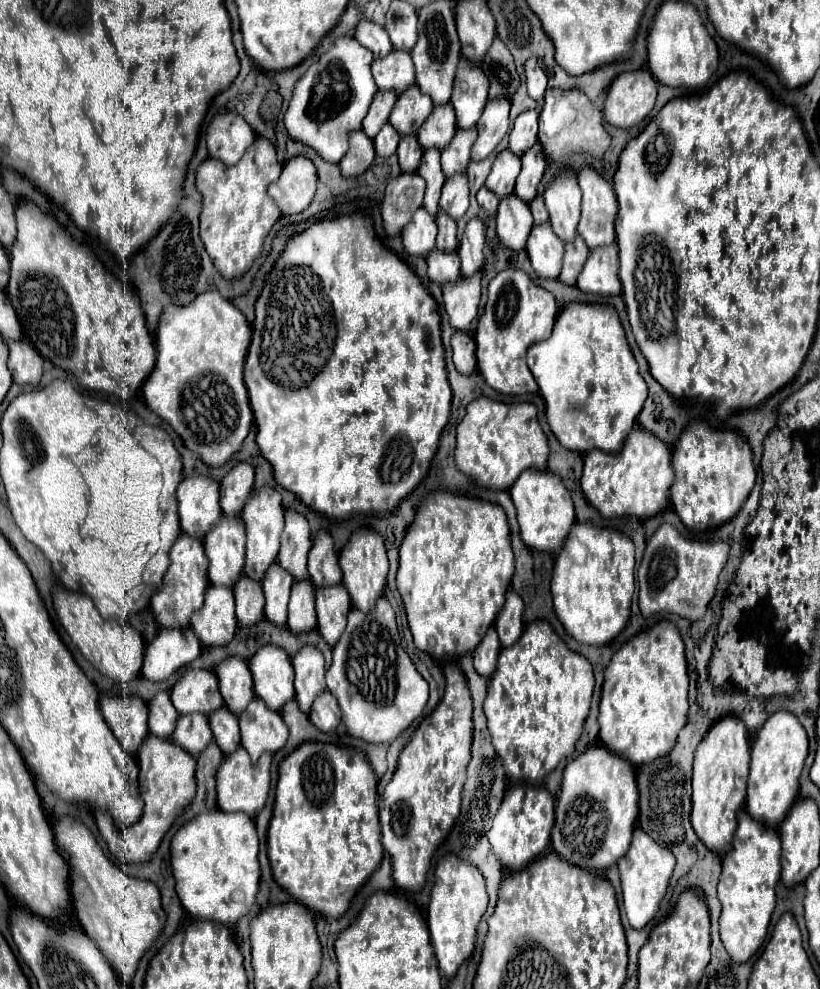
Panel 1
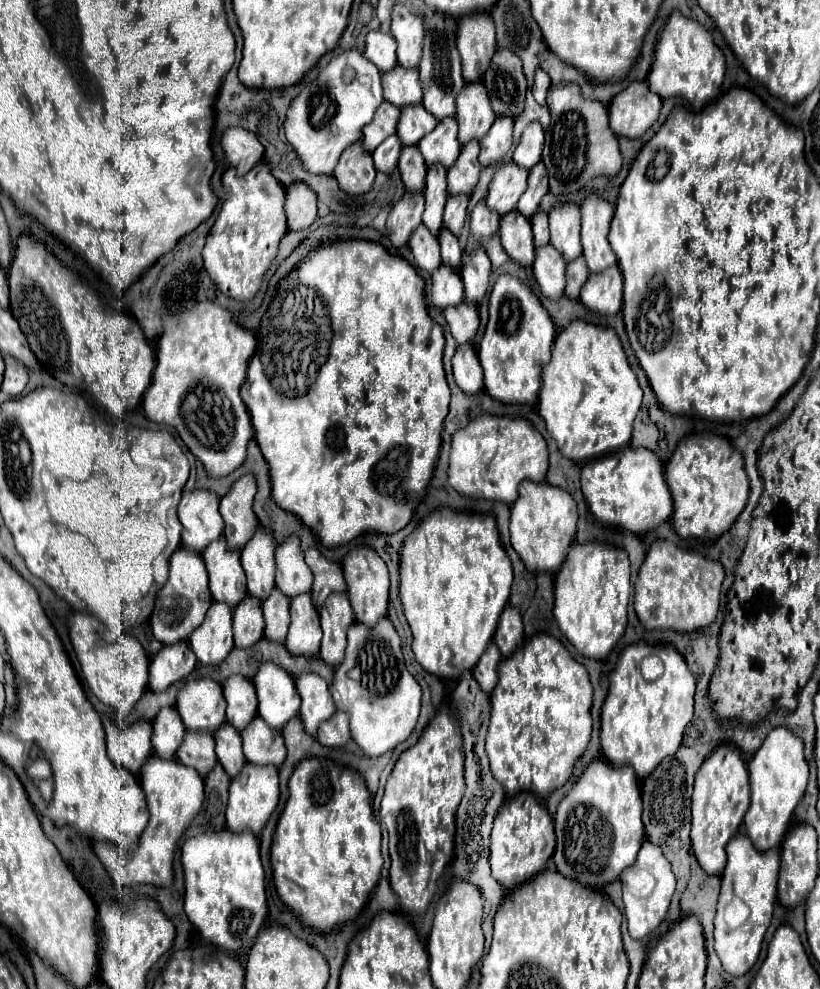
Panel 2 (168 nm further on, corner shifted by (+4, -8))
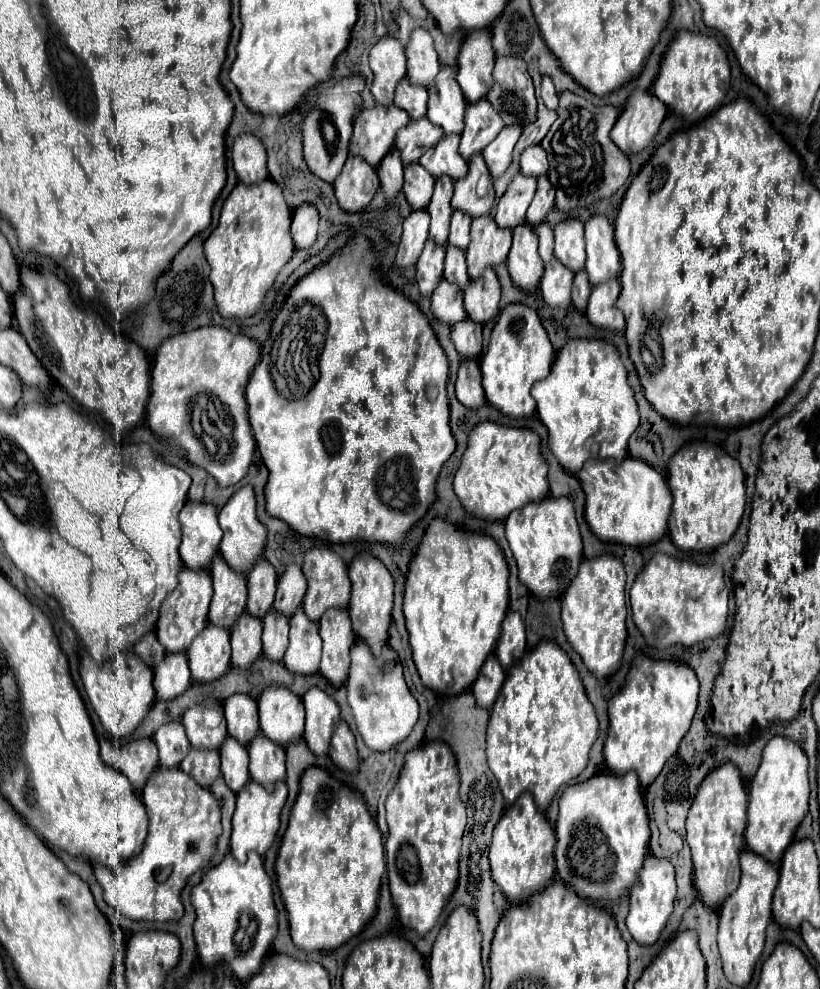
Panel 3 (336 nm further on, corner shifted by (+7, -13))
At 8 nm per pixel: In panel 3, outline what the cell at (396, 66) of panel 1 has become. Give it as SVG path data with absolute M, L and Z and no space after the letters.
M403 78L397 84L393 102L397 108L403 108L413 120L423 118L427 112L427 90L421 88L419 84L411 84L407 78Z

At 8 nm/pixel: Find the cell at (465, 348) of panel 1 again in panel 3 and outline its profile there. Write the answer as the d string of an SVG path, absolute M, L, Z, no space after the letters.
M469 358L461 362L457 382L455 382L455 394L457 394L457 400L467 408L479 408L485 404L485 392L481 388L479 360Z

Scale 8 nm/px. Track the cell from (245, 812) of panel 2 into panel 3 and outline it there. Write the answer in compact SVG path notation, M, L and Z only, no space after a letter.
M249 780L241 792L237 792L237 804L233 814L233 834L231 834L231 854L239 860L247 860L247 852L255 850L261 856L267 852L271 842L275 840L275 834L279 830L279 816L287 800L287 786L277 784L277 788L265 788L263 784L257 784L255 780Z

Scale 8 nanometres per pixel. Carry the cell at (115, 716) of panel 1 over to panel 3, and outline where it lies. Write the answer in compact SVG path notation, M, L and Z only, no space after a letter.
M151 738L131 740L123 748L115 748L109 740L99 740L99 744L103 760L121 770L137 792L145 786L149 774L157 768L157 748Z

